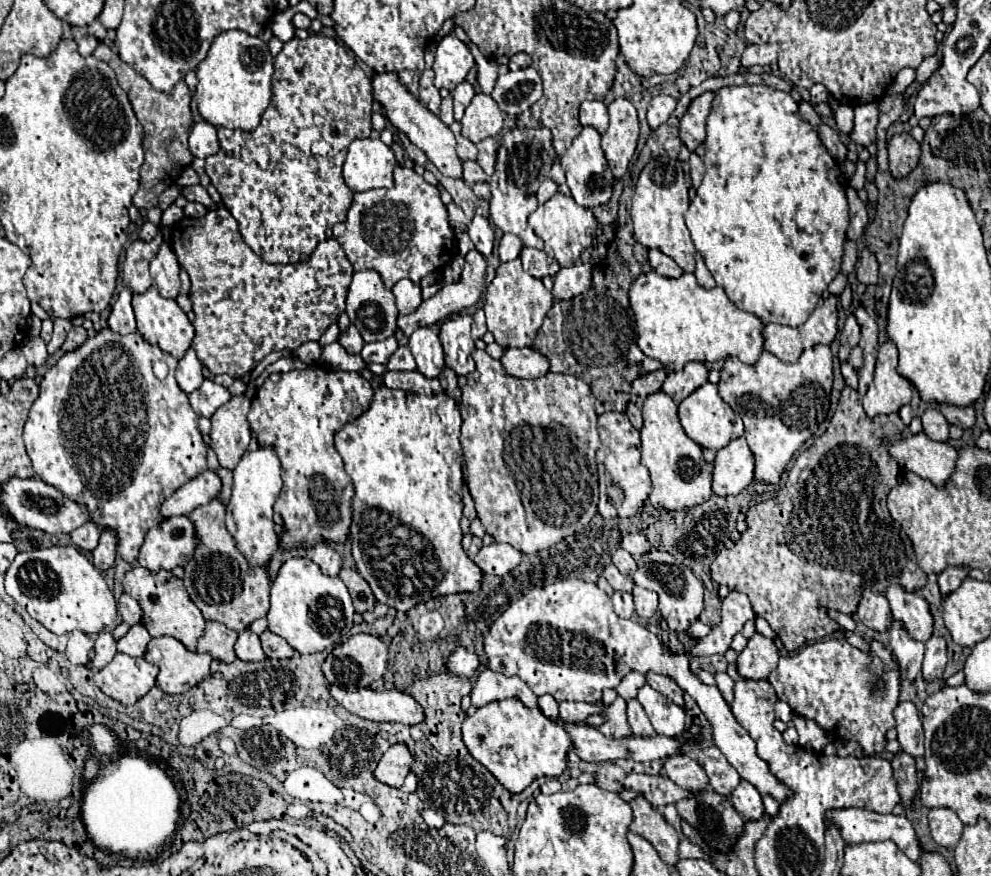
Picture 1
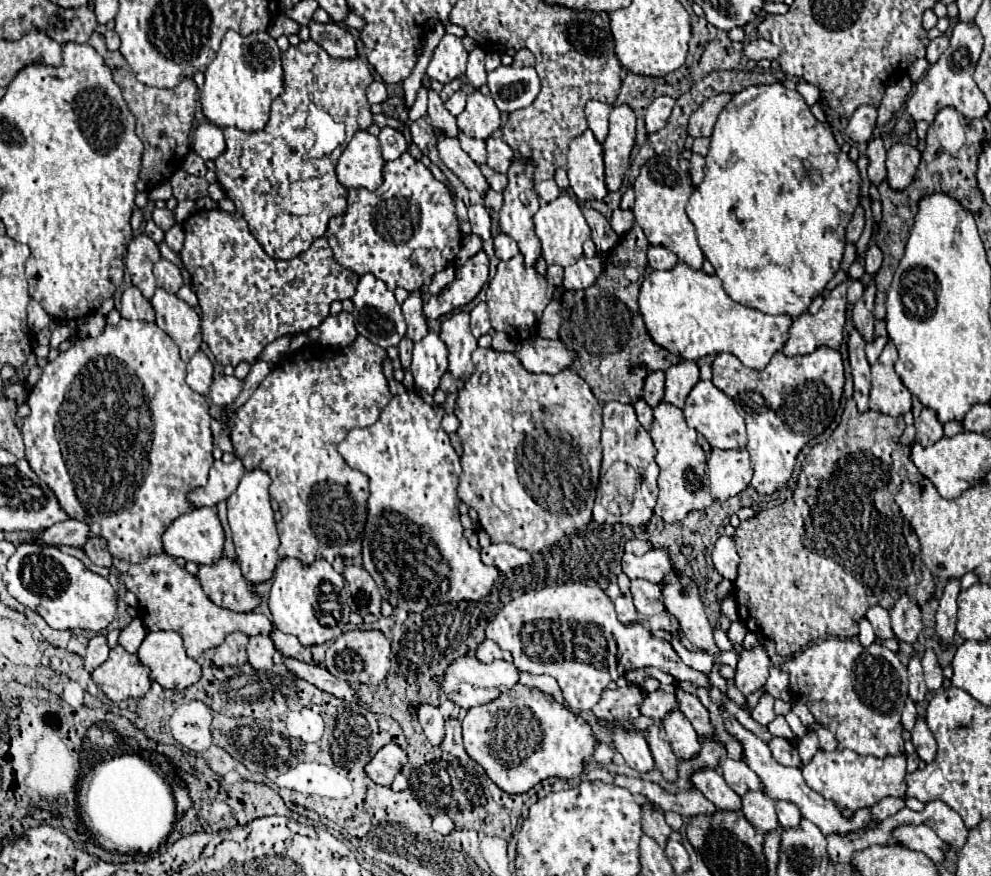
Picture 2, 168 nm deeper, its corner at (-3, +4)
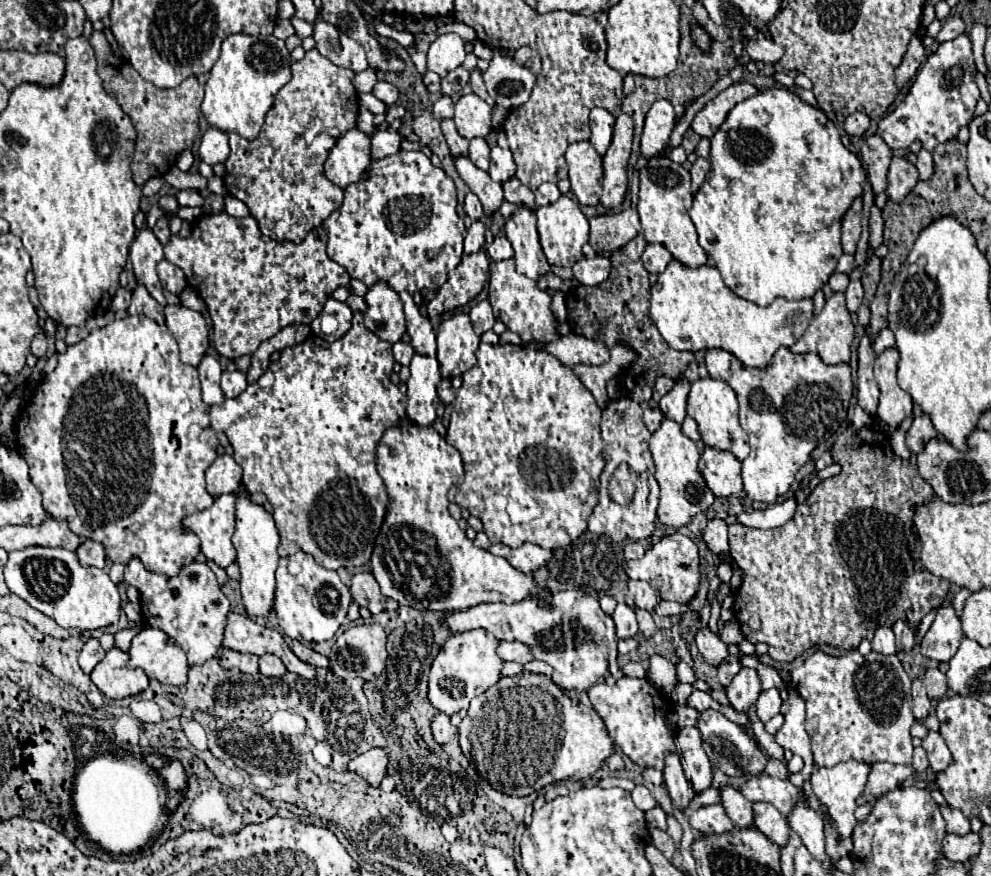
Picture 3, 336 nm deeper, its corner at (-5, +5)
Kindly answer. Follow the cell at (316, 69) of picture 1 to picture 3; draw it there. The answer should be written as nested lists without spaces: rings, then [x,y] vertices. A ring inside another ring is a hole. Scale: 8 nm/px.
[[[316,48],[308,50],[306,56],[298,62],[292,62],[292,80],[280,88],[276,94],[274,106],[266,114],[262,132],[254,140],[246,140],[240,134],[230,134],[230,156],[224,162],[224,186],[230,196],[242,200],[250,216],[256,218],[260,232],[276,242],[302,242],[308,232],[320,228],[322,222],[342,206],[344,190],[334,186],[324,176],[324,162],[328,150],[336,144],[340,134],[356,128],[358,118],[358,92],[354,88],[356,72],[348,68],[338,68],[328,58],[324,58]]]

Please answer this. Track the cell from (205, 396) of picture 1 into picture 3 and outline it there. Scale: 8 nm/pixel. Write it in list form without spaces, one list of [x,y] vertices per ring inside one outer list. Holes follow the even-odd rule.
[[[234,370],[234,372],[224,372],[220,386],[222,386],[222,392],[224,392],[226,398],[236,398],[236,396],[240,396],[240,394],[246,390],[246,386],[248,386],[246,374],[242,374],[242,372],[238,372],[238,370]]]

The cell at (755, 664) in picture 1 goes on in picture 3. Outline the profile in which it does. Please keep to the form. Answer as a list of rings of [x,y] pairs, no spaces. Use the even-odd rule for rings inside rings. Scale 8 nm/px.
[[[742,668],[726,686],[728,700],[736,712],[746,712],[760,694],[760,676],[754,668]]]

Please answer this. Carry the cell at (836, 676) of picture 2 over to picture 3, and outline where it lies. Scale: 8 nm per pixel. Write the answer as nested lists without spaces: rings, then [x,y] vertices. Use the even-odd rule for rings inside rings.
[[[822,650],[812,652],[802,666],[790,672],[792,686],[806,702],[806,732],[812,740],[814,762],[818,766],[836,766],[850,758],[862,762],[892,762],[910,764],[912,762],[912,736],[910,726],[914,724],[912,696],[910,696],[910,676],[902,668],[896,654],[884,656],[880,652],[870,652],[862,656],[858,650],[850,650],[844,656],[828,656]]]

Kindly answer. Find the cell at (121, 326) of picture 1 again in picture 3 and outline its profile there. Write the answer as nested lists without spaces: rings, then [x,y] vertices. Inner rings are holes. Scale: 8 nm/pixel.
[[[136,286],[136,290],[132,292],[132,298],[127,311],[128,315],[144,314],[144,316],[156,320],[158,324],[164,324],[162,306],[148,294],[148,290],[144,286]]]

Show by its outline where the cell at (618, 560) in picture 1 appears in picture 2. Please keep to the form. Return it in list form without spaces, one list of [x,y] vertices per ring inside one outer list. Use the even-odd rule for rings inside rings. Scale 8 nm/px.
[[[660,547],[660,549],[650,549],[640,557],[626,553],[622,557],[622,571],[630,579],[646,579],[650,583],[662,585],[662,579],[674,571],[674,565],[670,561],[670,551]]]

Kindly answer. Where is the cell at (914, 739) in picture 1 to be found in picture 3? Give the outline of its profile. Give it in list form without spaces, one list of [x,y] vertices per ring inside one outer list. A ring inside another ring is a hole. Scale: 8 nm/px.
[[[928,732],[926,738],[922,738],[922,748],[926,750],[928,754],[928,760],[930,760],[930,768],[934,772],[938,770],[944,770],[950,762],[952,762],[952,754],[944,742],[944,738],[938,734],[938,732]]]

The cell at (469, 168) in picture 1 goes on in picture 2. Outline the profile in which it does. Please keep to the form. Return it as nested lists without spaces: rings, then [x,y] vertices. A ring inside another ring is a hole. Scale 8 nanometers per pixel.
[[[482,165],[480,169],[482,169],[484,177],[488,179],[488,183],[490,183],[490,187],[492,187],[494,191],[500,191],[500,193],[502,193],[502,191],[506,189],[506,177],[502,179],[502,175],[496,173],[496,171],[492,171],[488,165]]]

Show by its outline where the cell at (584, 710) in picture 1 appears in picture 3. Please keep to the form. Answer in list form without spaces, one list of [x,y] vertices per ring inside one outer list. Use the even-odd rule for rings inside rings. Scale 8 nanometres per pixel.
[[[620,678],[614,686],[596,684],[588,690],[588,698],[604,720],[610,738],[622,748],[622,752],[636,762],[638,766],[654,766],[656,770],[664,768],[664,756],[668,752],[676,752],[674,748],[674,732],[666,726],[664,712],[660,708],[662,700],[658,700],[658,690],[650,684],[650,680],[642,678]]]

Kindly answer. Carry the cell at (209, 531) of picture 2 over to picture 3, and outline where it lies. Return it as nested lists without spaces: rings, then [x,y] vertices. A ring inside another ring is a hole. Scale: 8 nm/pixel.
[[[234,494],[218,496],[214,504],[202,512],[190,514],[182,520],[184,532],[194,532],[202,546],[202,554],[226,568],[236,560],[236,550],[232,546],[234,534]]]

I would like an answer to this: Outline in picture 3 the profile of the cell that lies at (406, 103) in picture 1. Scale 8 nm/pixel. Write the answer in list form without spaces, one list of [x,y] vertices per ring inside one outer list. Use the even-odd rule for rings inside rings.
[[[456,156],[454,158],[454,166],[460,174],[460,178],[466,182],[466,186],[480,198],[486,216],[490,216],[492,212],[496,212],[504,200],[502,194],[502,184],[494,182],[488,172],[476,168],[466,156]]]

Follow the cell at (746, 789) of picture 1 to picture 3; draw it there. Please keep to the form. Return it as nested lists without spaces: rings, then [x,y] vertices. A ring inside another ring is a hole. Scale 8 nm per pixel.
[[[756,802],[752,810],[754,810],[754,826],[772,842],[776,842],[778,846],[784,846],[790,834],[790,826],[786,818],[768,802]]]

